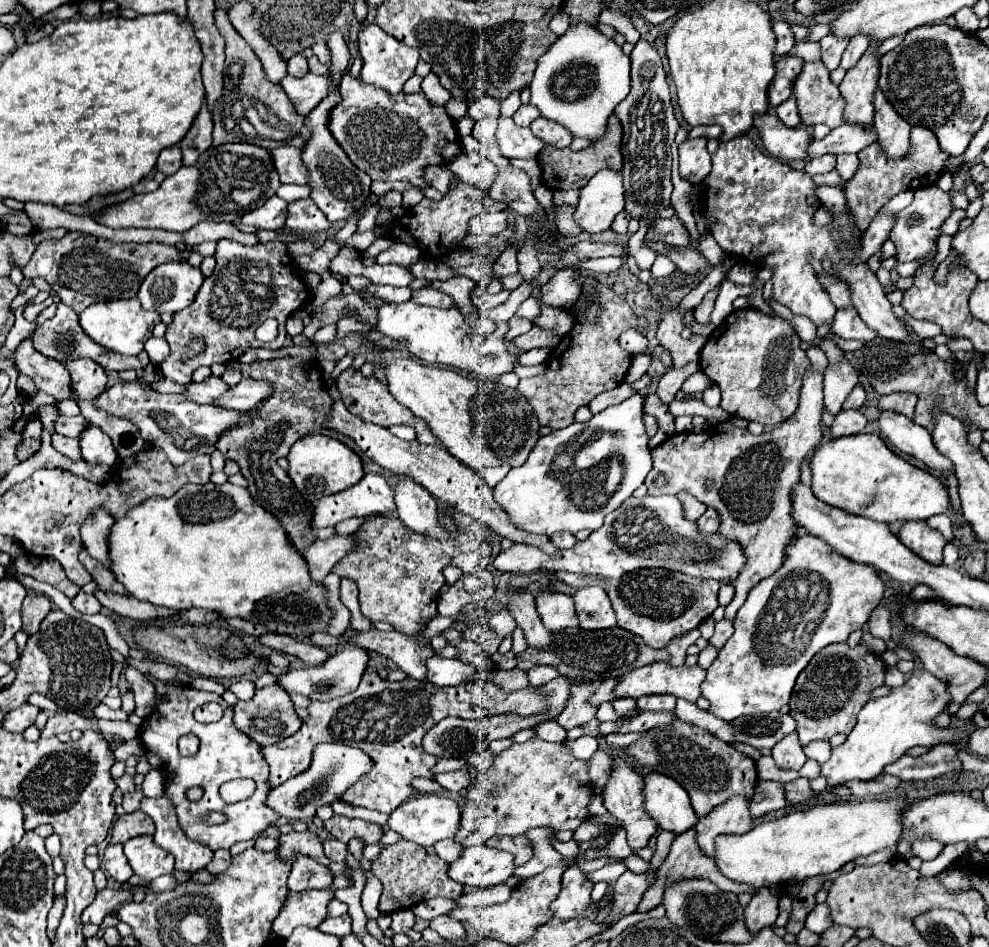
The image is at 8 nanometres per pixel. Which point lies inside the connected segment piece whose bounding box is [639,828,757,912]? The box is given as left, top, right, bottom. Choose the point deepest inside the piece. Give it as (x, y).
(686, 860)

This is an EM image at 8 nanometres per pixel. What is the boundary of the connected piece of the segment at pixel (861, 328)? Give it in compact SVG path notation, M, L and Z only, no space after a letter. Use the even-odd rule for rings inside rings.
M845 308L845 310L837 310L835 314L835 324L833 324L833 332L845 340L873 340L875 334L871 328L867 328L867 324L859 318L859 314L855 314L855 308Z

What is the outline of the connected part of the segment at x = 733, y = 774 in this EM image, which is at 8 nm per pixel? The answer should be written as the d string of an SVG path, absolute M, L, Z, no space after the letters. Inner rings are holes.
M681 720L645 732L645 736L631 744L625 752L647 770L663 772L675 778L687 790L691 806L699 818L707 816L715 806L723 804L735 794L743 794L747 798L753 796L755 784L759 780L755 762L751 758L739 754L731 744L715 738L711 732Z

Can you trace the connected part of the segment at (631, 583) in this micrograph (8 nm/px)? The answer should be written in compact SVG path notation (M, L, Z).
M639 568L629 574L623 574L619 580L603 580L593 576L579 576L569 572L553 572L557 580L567 586L603 586L607 596L613 602L613 610L617 614L617 626L631 630L641 636L651 648L665 648L673 638L697 628L703 620L707 620L717 604L719 582L693 578L683 572L665 570L665 568Z

